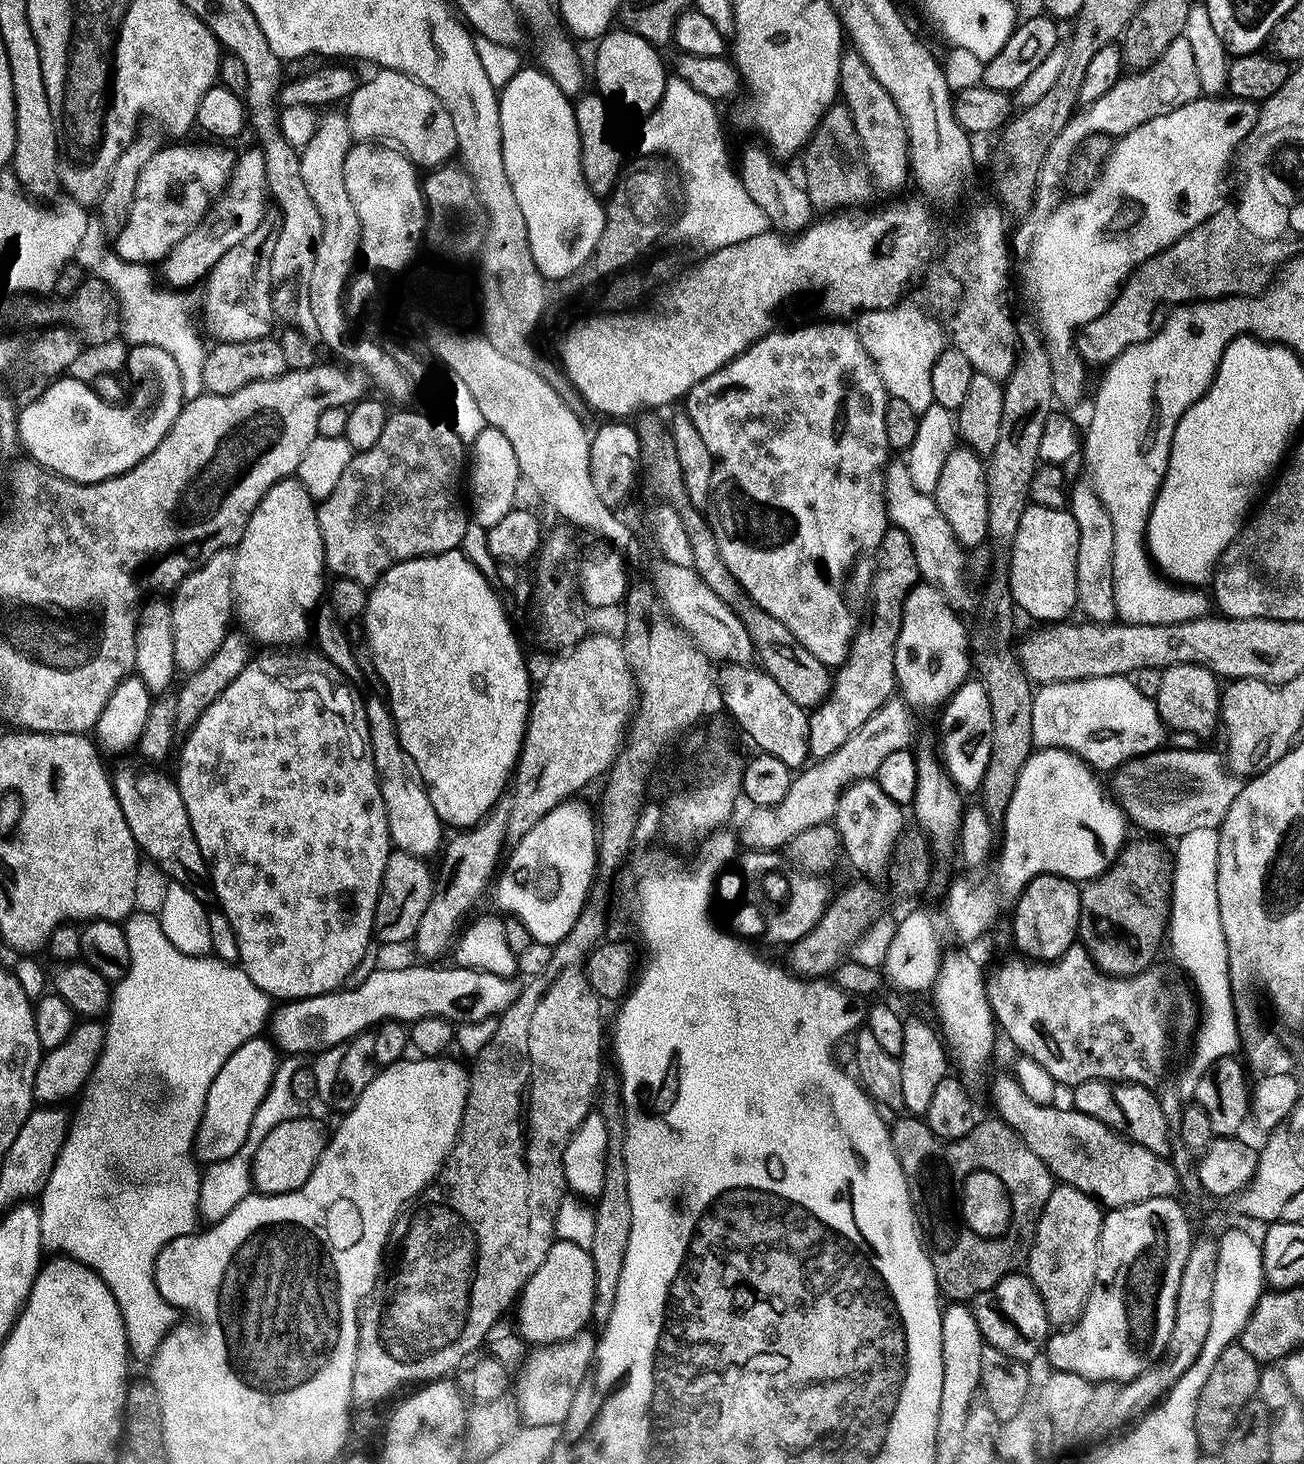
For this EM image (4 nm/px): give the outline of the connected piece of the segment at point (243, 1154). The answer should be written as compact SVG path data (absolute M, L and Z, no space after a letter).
M287 1055L281 1059L277 1065L277 1070L274 1078L269 1086L269 1090L262 1100L259 1108L255 1112L255 1116L251 1122L247 1140L242 1144L242 1148L230 1158L218 1161L215 1164L207 1165L200 1177L199 1186L199 1206L197 1213L199 1217L208 1224L213 1224L221 1221L238 1204L247 1197L252 1190L252 1162L254 1154L257 1153L258 1146L261 1145L262 1139L266 1138L270 1130L284 1121L290 1121L294 1118L303 1115L303 1103L298 1102L291 1091L290 1082L292 1074L299 1067L297 1057L295 1055Z

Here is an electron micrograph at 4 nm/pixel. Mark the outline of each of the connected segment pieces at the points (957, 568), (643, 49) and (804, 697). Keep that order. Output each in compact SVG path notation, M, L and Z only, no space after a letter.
M894 460L885 467L885 500L891 527L902 530L902 534L910 538L910 546L914 546L921 581L933 584L953 608L963 610L971 604L972 608L974 598L972 602L972 592L968 589L970 580L966 575L966 549L954 538L950 522L942 518L935 499L914 486L905 461Z
M609 30L600 37L596 48L595 91L608 101L609 105L625 108L637 118L650 115L658 106L664 93L664 64L660 61L657 45L638 38L638 34L627 30Z
M756 608L748 614L743 618L743 622L748 628L759 667L774 679L782 692L798 707L805 710L811 710L821 704L831 691L832 674L829 667L806 650L778 618L767 614L761 608Z

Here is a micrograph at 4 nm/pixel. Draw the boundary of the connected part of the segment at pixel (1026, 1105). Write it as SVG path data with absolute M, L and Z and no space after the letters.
M1015 1075L992 1080L992 1108L1038 1154L1038 1158L1060 1184L1069 1184L1111 1210L1146 1202L1150 1198L1175 1197L1181 1191L1179 1178L1161 1153L1138 1146L1127 1136L1112 1131L1102 1120L1076 1111L1071 1106L1056 1108L1026 1098Z

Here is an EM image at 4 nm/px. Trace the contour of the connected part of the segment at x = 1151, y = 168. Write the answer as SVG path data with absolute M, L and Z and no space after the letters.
M1197 98L1189 104L1178 106L1178 110L1170 110L1170 114L1150 118L1150 122L1142 122L1134 130L1130 130L1125 136L1119 137L1112 144L1112 153L1108 155L1108 161L1096 176L1096 180L1086 191L1079 194L1069 195L1061 199L1060 204L1050 214L1050 218L1041 224L1036 243L1033 245L1032 259L1032 284L1036 287L1036 300L1040 303L1040 318L1044 322L1042 338L1049 352L1049 361L1052 363L1053 394L1055 403L1061 409L1072 410L1080 400L1082 386L1084 384L1084 372L1080 356L1076 353L1076 338L1080 329L1085 328L1094 318L1098 318L1107 310L1109 304L1116 299L1118 293L1128 283L1132 274L1145 264L1147 260L1153 259L1165 252L1171 244L1178 242L1178 238L1188 235L1200 224L1214 215L1221 207L1220 205L1220 183L1224 180L1224 171L1229 171L1238 149L1244 143L1244 139L1250 134L1250 130L1256 124L1257 105L1250 100L1238 100L1235 98Z

